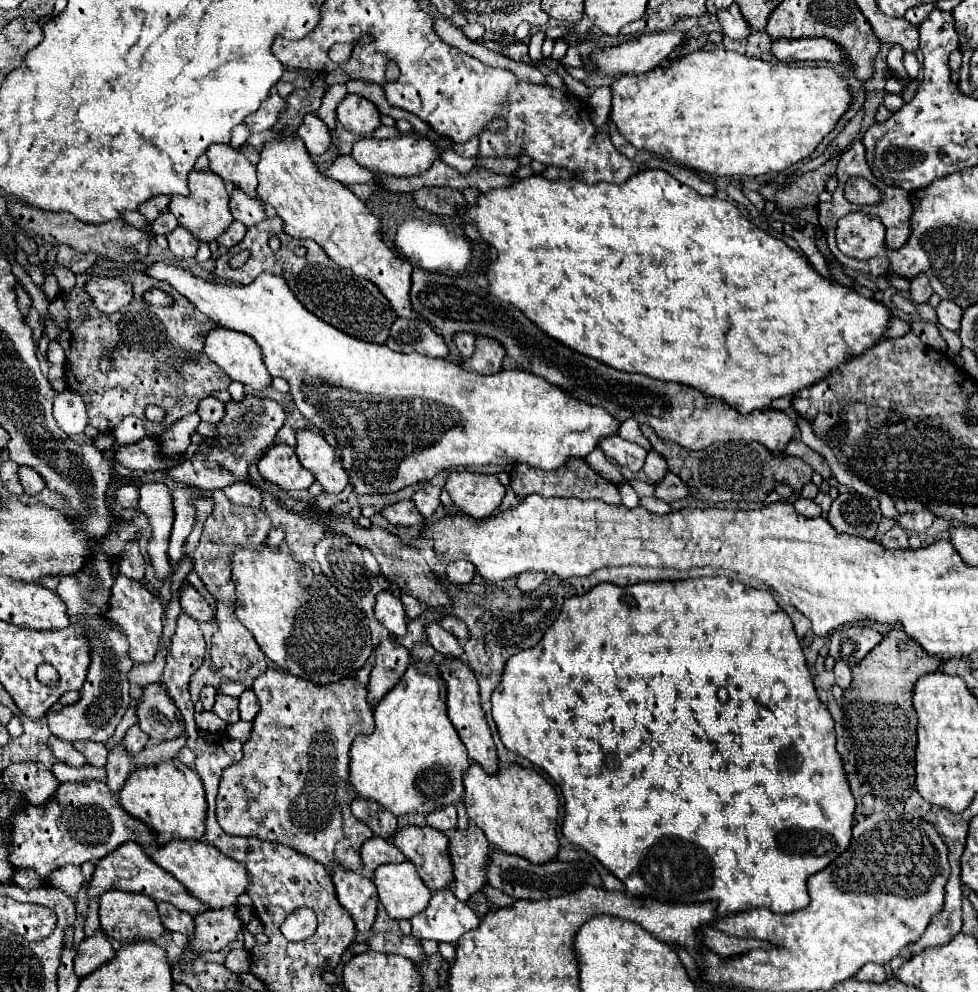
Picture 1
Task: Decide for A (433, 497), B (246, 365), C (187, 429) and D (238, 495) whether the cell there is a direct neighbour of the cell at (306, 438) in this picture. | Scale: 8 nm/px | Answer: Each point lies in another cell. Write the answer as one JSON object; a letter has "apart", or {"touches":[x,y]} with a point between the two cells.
{"A":"apart","B":"apart","C":"apart","D":"apart"}

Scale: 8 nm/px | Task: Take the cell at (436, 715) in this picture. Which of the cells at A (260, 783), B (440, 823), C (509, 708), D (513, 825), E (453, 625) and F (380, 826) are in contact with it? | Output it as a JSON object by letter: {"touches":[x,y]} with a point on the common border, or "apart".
{"A":{"touches":[350,748]},"B":{"touches":[440,808]},"C":"apart","D":{"touches":[463,781]},"E":"apart","F":{"touches":[379,804]}}

